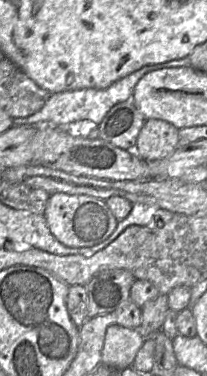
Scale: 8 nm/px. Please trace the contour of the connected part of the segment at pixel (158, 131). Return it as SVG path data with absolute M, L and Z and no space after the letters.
M147 119L137 137L134 152L145 161L167 158L178 149L179 129L159 119Z

